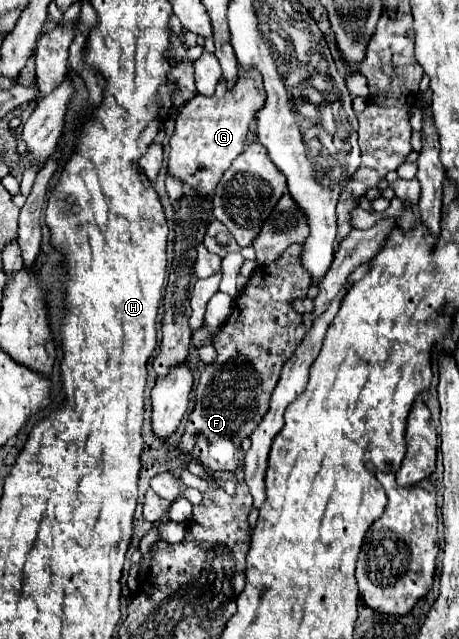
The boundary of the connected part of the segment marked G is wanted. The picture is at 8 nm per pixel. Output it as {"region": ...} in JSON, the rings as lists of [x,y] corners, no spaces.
{"region":[[[239,65],[239,79],[229,89],[221,79],[211,97],[195,95],[175,117],[175,131],[169,139],[169,163],[167,169],[183,183],[197,187],[201,193],[213,193],[223,173],[231,167],[233,159],[243,153],[249,125],[255,113],[265,105],[263,79],[257,69],[243,69]]]}

